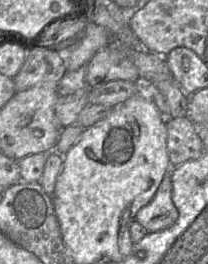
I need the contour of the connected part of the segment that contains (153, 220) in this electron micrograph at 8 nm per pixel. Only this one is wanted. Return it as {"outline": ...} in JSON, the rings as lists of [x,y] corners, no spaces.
{"outline":[[[166,174],[161,181],[154,197],[136,214],[135,219],[147,233],[162,231],[172,227],[179,213],[172,201],[172,181]]]}

